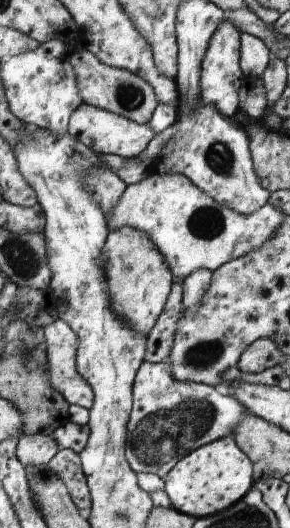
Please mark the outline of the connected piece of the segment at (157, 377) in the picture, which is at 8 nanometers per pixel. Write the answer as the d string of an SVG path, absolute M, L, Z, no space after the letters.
M168 359L144 361L133 383L133 409L129 415L125 454L138 474L154 474L164 479L180 458L191 451L230 436L250 412L233 396L220 394L214 386L182 381L174 377Z

